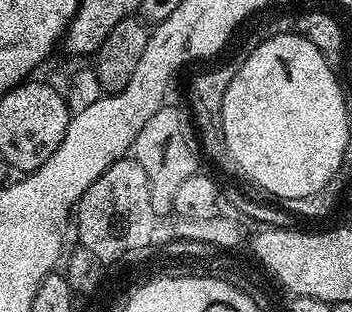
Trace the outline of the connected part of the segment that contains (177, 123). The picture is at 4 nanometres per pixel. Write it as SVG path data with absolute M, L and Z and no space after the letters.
M162 105L155 117L151 117L151 121L147 121L143 129L139 129L139 137L135 137L131 152L132 158L143 165L143 173L147 173L147 181L151 185L151 209L157 217L173 215L175 193L179 190L179 185L187 181L187 177L198 174L197 162L201 159L202 151L199 132L190 112L169 106Z

